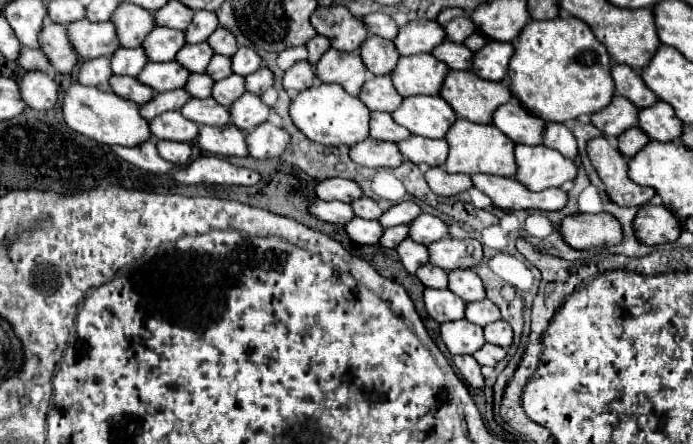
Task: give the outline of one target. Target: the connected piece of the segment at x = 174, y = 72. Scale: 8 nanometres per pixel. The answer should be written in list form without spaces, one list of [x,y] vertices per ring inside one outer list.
[[[147,62],[145,68],[137,74],[137,80],[153,92],[165,92],[165,90],[177,90],[185,86],[185,80],[189,78],[189,72],[173,62]]]

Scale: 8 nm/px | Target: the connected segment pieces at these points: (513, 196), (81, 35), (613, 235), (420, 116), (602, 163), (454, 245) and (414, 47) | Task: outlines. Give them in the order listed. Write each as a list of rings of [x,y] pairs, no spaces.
[[[473,174],[473,186],[487,194],[497,208],[503,210],[561,210],[567,204],[567,192],[549,188],[545,192],[527,192],[515,178]]]
[[[87,18],[67,26],[69,42],[83,60],[111,56],[119,48],[117,34],[109,22],[89,22]]]
[[[605,212],[573,214],[563,218],[561,238],[575,250],[613,246],[621,242],[621,224]]]
[[[409,96],[391,116],[411,134],[425,138],[443,138],[457,120],[453,108],[441,96]]]
[[[603,136],[587,142],[587,156],[597,170],[601,182],[605,184],[607,196],[619,206],[643,206],[647,204],[655,190],[637,186],[627,176],[627,160],[621,152],[611,146],[611,142]]]
[[[441,238],[427,246],[429,250],[429,264],[443,268],[443,270],[455,270],[455,268],[473,268],[481,262],[483,250],[481,242],[475,238],[455,240],[455,238]]]
[[[413,20],[399,28],[393,44],[401,56],[431,52],[445,40],[445,30],[435,20]]]

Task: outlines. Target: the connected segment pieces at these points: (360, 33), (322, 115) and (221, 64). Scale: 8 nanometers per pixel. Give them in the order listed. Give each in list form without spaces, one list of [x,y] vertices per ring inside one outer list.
[[[345,6],[317,8],[311,16],[317,34],[325,36],[333,48],[341,52],[355,52],[367,38],[367,28]]]
[[[315,84],[303,92],[299,92],[289,106],[289,116],[293,124],[311,140],[323,146],[355,146],[369,136],[369,108],[355,98],[349,96],[337,84]]]
[[[213,56],[205,72],[217,82],[217,80],[223,80],[223,78],[231,76],[229,64],[231,64],[231,58],[227,58],[227,56]]]

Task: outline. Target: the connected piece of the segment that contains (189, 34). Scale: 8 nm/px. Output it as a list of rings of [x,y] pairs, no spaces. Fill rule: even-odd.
[[[197,10],[193,14],[193,20],[189,24],[189,28],[185,30],[185,42],[187,44],[199,44],[205,42],[209,38],[211,32],[217,30],[217,16],[215,12],[207,12],[207,10]]]

